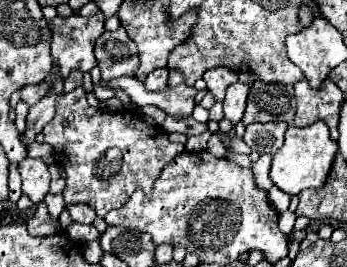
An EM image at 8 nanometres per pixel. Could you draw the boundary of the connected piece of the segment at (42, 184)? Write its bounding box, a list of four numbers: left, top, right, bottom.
[18,159,50,205]

